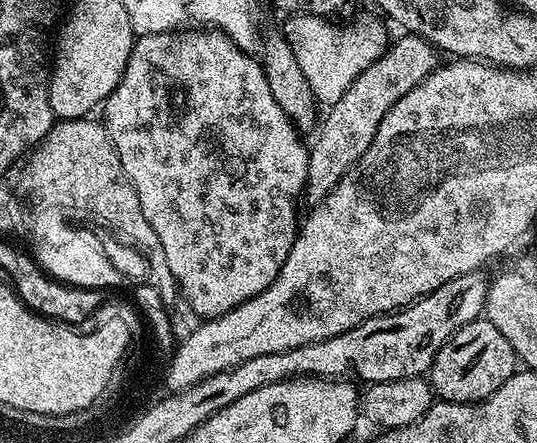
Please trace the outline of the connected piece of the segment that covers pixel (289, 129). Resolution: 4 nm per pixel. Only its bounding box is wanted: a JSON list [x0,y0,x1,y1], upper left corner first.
[103,29,308,318]

